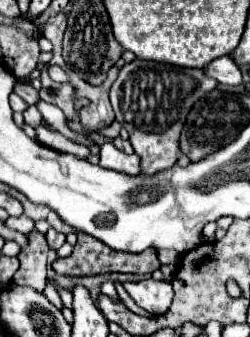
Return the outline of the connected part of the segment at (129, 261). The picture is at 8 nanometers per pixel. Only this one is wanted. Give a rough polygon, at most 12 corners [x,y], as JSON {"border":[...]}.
{"border":[[89,234],[51,268],[61,276],[149,274],[161,262],[153,248],[127,254]]}

